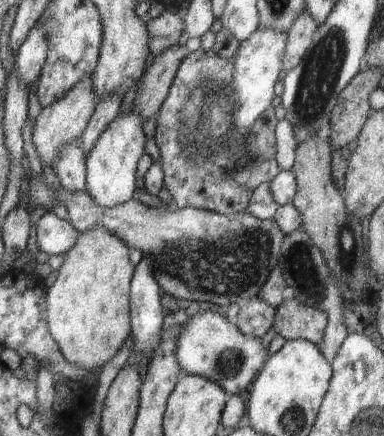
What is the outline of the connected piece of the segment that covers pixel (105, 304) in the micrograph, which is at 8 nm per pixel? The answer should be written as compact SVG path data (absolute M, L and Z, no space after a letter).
M92 226L80 232L76 244L65 252L58 277L47 290L47 323L52 338L59 346L66 362L86 370L102 368L128 339L130 332L130 293L133 269L130 262L130 248L110 234L104 226Z

